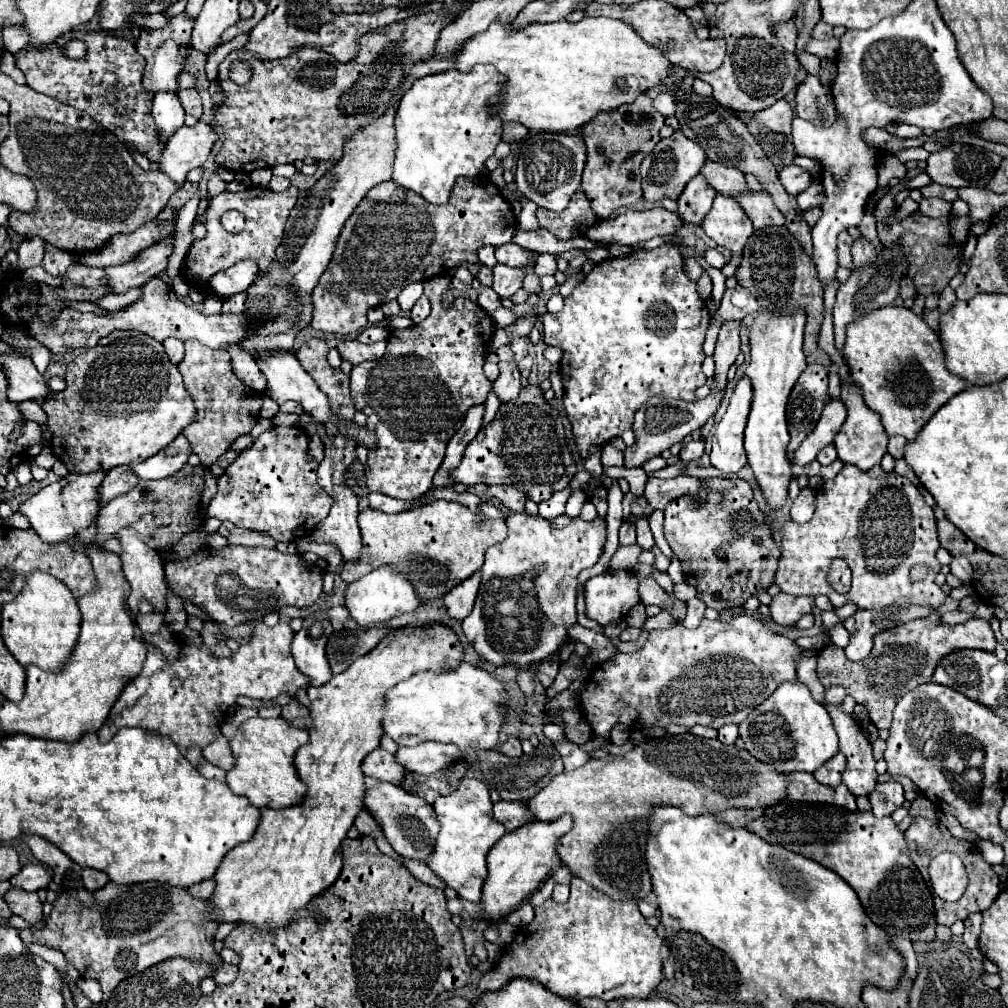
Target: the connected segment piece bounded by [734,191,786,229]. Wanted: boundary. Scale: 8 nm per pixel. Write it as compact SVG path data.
M742 193L734 197L746 211L746 215L752 219L754 227L770 227L770 225L784 225L784 215L776 209L774 201L766 193Z

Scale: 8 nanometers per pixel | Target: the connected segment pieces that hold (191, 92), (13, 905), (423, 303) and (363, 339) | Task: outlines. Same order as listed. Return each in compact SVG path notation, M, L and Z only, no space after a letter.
M180 89L178 97L180 97L180 101L184 105L184 111L188 115L194 115L196 119L202 117L202 99L200 99L196 89Z
M12 887L4 895L4 901L8 903L8 907L14 915L20 915L22 919L26 919L32 925L36 925L42 919L42 901L38 899L36 893L28 893L24 889Z
M422 295L422 297L418 299L418 303L412 307L410 319L412 319L414 325L418 325L418 323L422 323L422 321L428 317L428 313L430 313L430 301L428 301L428 297Z
M370 325L370 327L362 329L356 339L360 343L376 343L376 341L384 341L386 337L388 337L388 329L384 329L382 325Z

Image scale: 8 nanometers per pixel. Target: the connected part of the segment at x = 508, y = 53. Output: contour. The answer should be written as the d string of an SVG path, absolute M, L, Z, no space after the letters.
M584 17L580 23L568 23L566 19L554 23L534 23L520 31L510 31L510 23L492 23L488 31L472 37L464 43L464 51L454 55L454 65L460 71L468 71L474 65L494 65L508 77L504 87L504 103L496 109L496 117L502 121L516 121L536 133L569 133L586 125L590 117L602 111L618 109L624 103L632 103L640 93L664 81L672 75L674 63L666 57L666 51L644 43L644 39L632 29L632 25L608 19L608 17Z

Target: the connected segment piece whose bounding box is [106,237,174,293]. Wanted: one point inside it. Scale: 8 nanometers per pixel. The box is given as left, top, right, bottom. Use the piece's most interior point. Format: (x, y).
(152, 262)

